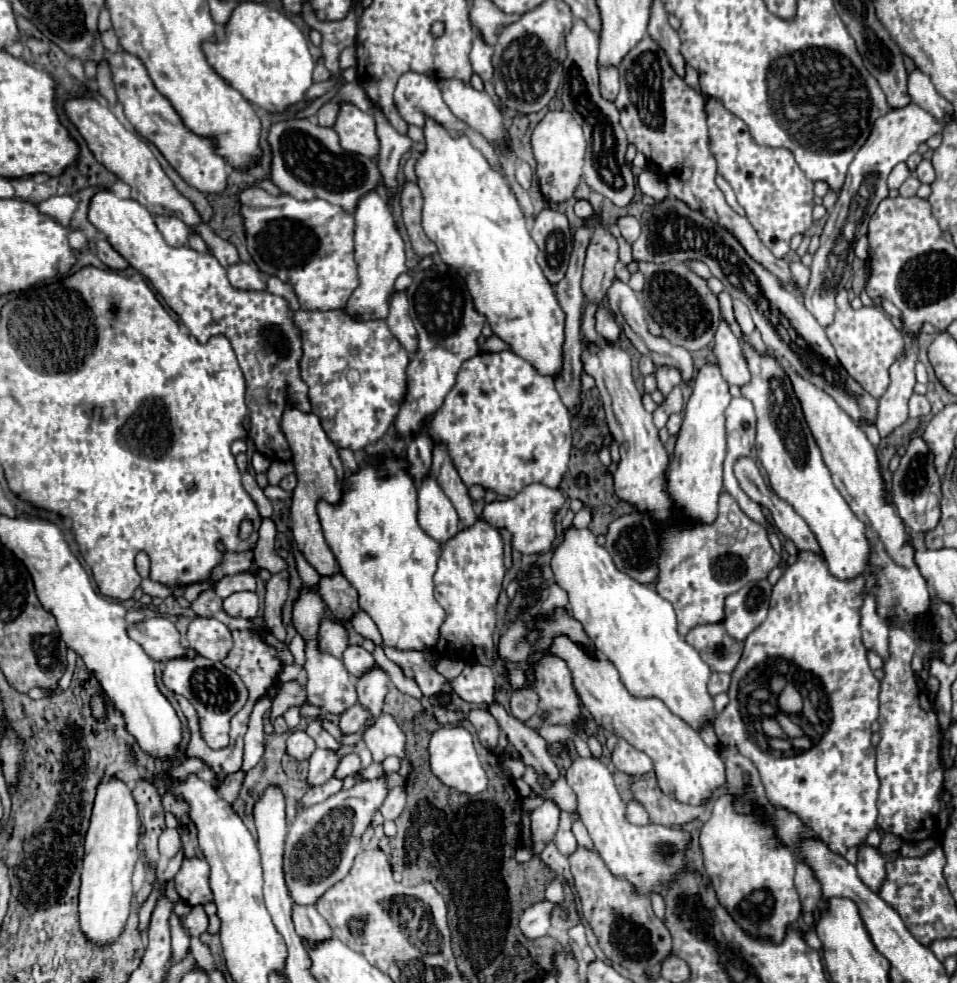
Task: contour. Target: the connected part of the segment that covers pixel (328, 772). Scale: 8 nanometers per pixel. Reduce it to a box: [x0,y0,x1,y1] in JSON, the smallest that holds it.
[308,746,354,786]

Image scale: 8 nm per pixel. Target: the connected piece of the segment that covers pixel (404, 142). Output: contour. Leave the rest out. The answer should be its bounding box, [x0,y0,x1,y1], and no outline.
[372,106,424,194]

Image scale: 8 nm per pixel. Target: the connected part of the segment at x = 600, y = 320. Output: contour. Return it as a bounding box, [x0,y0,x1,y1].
[594,306,620,342]

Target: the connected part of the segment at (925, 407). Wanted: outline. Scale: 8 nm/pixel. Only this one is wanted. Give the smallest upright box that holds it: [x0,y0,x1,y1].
[910,394,932,418]

